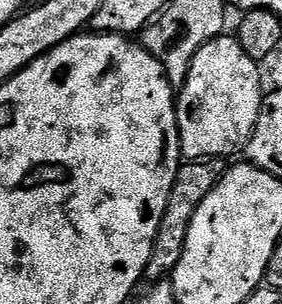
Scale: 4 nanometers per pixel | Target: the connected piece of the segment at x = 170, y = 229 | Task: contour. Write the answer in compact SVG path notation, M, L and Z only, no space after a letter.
M188 160L176 173L174 188L170 192L170 200L166 204L166 212L162 216L162 224L158 228L158 236L154 240L152 258L148 261L147 277L152 280L164 280L176 269L178 260L186 248L186 236L190 232L190 224L194 220L194 212L210 196L212 189L224 177L225 163L220 160Z

